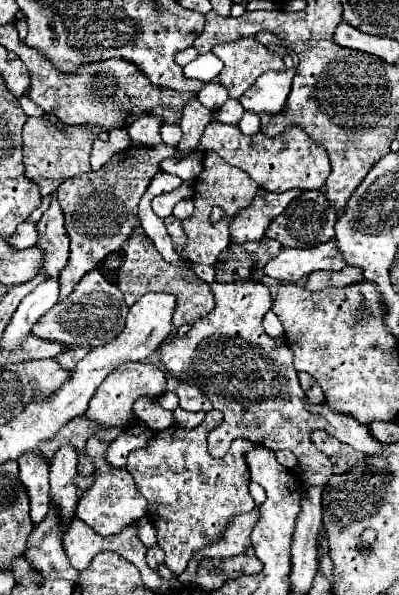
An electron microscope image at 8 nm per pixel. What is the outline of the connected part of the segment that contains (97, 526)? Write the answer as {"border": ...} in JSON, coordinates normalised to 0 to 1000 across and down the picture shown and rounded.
{"border":[[[233,731],[218,741],[218,765],[233,768],[238,792],[248,792],[248,798],[238,802],[238,812],[233,812],[228,825],[218,825],[218,832],[208,832],[198,839],[188,866],[203,876],[213,876],[223,886],[233,886],[238,896],[268,903],[268,899],[303,896],[323,879],[358,869],[368,862],[368,842],[343,825],[338,812],[333,812],[333,802],[323,798],[318,788],[288,788],[288,785],[278,788],[278,785],[268,785],[268,778],[258,778],[258,758],[263,755],[268,755],[268,745],[258,745],[243,731]]]}

